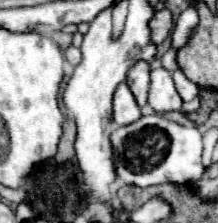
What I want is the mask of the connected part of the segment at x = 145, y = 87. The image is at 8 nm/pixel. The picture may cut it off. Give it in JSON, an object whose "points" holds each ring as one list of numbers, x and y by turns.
{"points":[[144,60,136,62,136,64,128,70,126,84,130,86,136,102,138,102,140,106,144,106,146,100,148,100,148,90,150,90,150,64,144,62]]}

